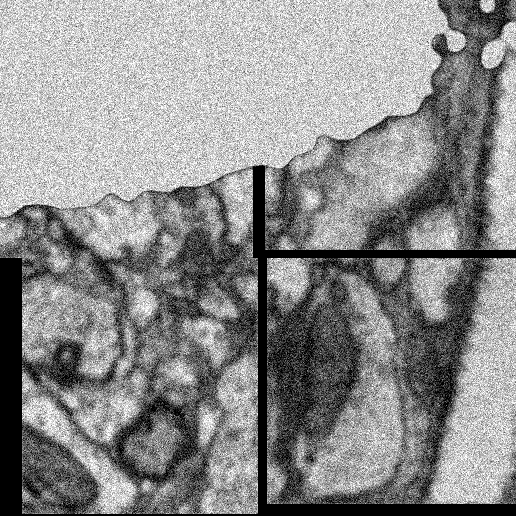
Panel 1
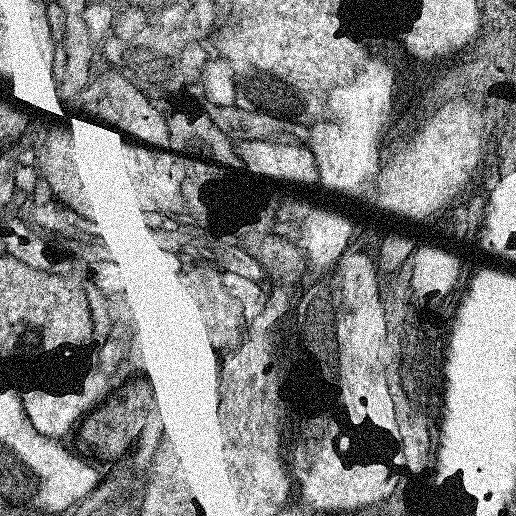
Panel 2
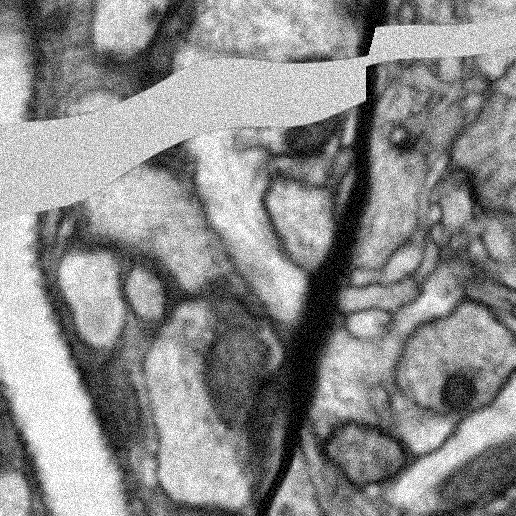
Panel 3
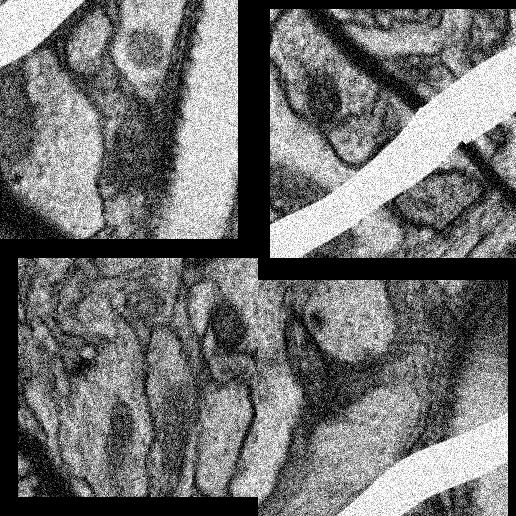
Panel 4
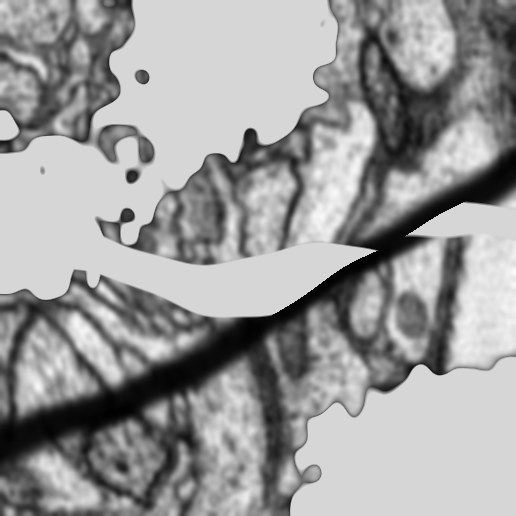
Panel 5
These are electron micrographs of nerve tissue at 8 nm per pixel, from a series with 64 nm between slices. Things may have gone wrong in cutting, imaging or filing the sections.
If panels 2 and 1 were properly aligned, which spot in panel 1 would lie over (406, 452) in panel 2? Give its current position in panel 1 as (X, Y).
(408, 440)

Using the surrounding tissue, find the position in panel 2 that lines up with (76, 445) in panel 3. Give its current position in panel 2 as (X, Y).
(476, 415)

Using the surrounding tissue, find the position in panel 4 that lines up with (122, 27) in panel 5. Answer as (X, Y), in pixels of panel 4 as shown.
(95, 265)

